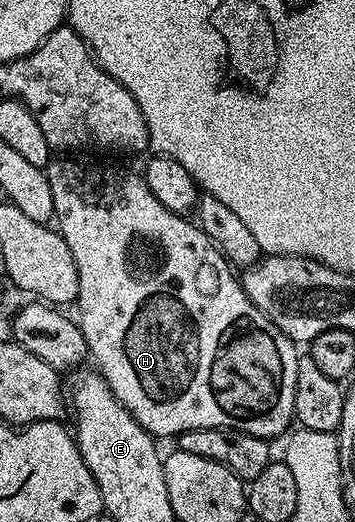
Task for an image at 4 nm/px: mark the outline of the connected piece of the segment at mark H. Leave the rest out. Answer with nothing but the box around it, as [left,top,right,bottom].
[45,160,301,439]

